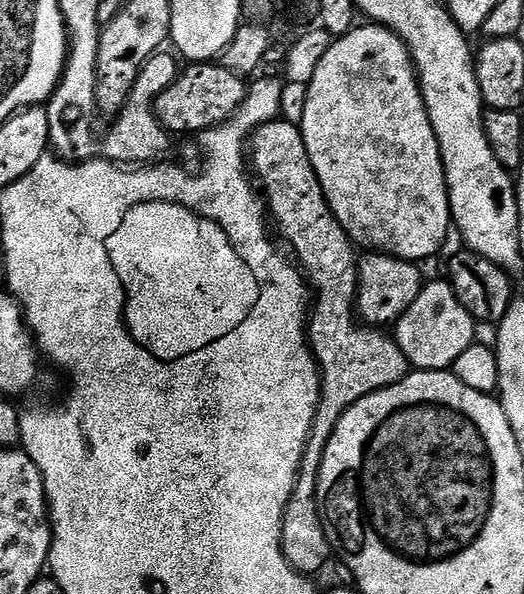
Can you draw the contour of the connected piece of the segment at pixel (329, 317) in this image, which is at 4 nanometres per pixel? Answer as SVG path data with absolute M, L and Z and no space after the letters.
M283 122L264 123L255 128L249 139L250 150L251 147L255 150L250 152L249 163L253 175L255 171L254 178L263 179L261 191L274 230L276 227L280 237L295 250L294 258L298 266L308 284L317 292L309 311L307 342L311 344L311 351L319 365L319 404L299 466L295 491L291 494L283 518L284 557L294 571L315 577L323 567L319 560L319 547L328 546L327 534L319 520L317 477L329 437L333 437L333 429L337 429L339 418L350 407L357 405L357 401L406 379L409 364L405 353L401 353L386 330L364 325L357 318L359 259L351 252L353 240L329 209L329 201L323 195L321 181L317 181L313 161L309 161L309 149L305 149L302 130L296 124L294 127L291 123Z

